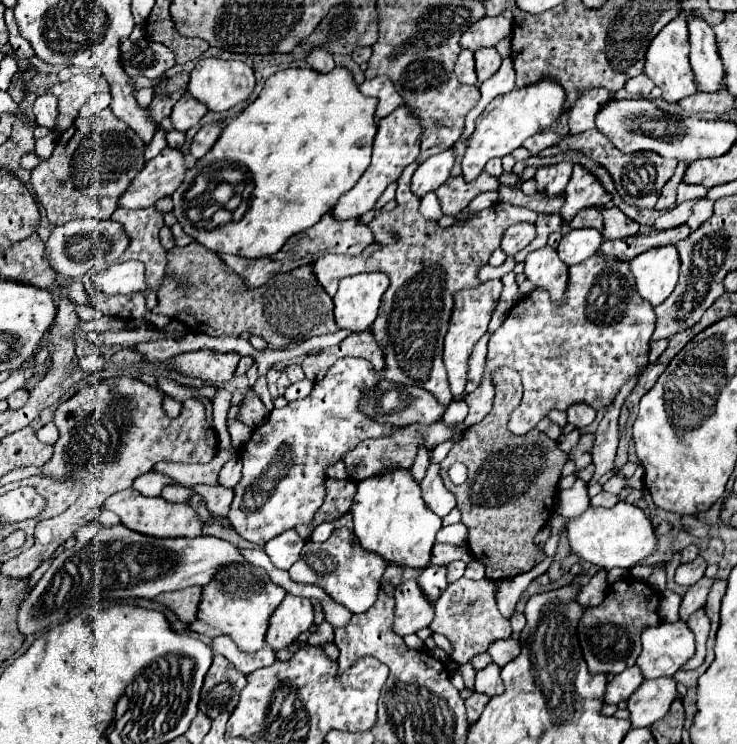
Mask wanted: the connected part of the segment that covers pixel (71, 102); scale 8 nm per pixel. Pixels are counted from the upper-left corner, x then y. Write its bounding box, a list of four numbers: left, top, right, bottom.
[50,73,110,133]

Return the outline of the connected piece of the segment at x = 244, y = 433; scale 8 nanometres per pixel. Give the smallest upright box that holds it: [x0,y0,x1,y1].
[227,404,252,449]

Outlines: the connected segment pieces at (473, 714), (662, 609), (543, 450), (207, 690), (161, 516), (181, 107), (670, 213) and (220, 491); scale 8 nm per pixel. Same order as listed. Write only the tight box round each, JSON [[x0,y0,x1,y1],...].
[[464,691,490,723],[658,591,682,621],[442,369,568,579],[198,655,244,719],[104,489,204,537],[170,91,208,131],[654,201,690,231],[194,485,234,517]]

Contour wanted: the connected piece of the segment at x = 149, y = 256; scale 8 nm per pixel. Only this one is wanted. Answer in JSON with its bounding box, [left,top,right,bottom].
[112,205,168,291]

